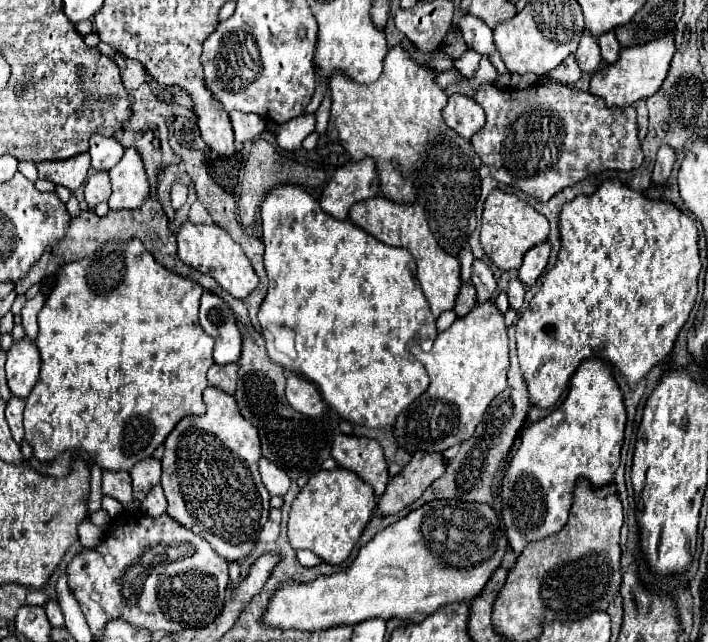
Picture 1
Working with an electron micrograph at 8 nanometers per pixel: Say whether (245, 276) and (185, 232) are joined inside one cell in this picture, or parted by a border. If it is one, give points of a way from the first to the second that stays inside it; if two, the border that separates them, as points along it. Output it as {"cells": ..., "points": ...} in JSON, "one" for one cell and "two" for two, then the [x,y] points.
{"cells":"one","points":[[215,252]]}

